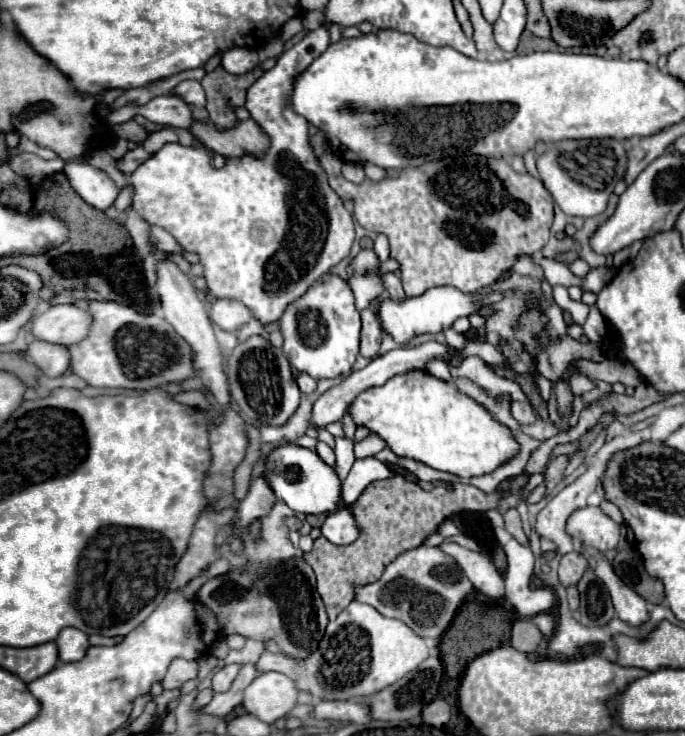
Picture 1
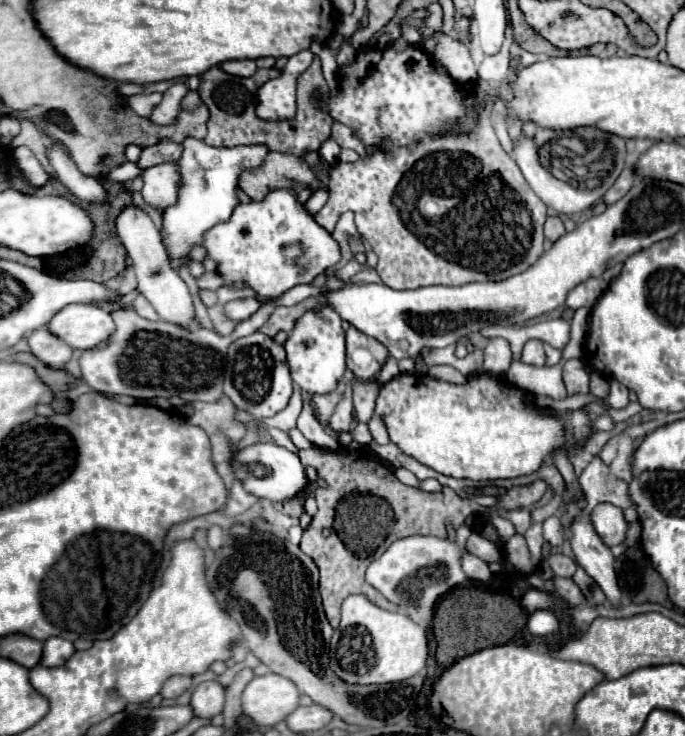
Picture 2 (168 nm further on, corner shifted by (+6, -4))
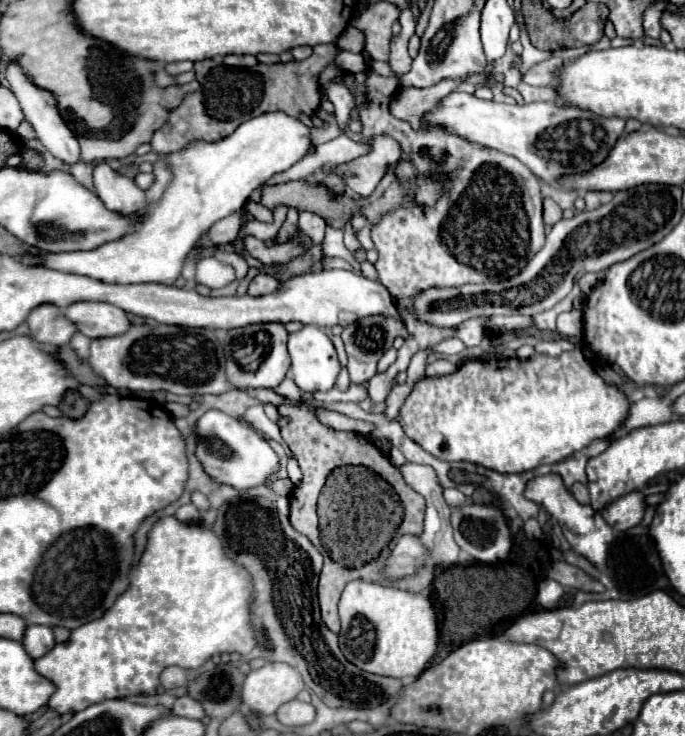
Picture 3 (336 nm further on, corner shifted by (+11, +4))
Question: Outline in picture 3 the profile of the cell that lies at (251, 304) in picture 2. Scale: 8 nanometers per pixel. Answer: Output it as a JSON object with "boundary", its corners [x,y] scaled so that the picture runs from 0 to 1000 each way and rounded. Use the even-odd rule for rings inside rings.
{"boundary":[[[378,371],[369,382],[366,382],[366,387],[364,387],[364,401],[390,401],[390,398],[399,398],[401,393],[407,390],[407,379],[401,379],[399,374],[393,374],[393,371]]]}

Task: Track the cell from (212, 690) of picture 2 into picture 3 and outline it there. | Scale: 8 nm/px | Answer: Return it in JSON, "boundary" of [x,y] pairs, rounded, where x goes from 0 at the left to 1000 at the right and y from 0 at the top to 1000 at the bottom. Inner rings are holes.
{"boundary":[[[267,944],[267,947],[255,950],[255,955],[250,961],[250,969],[258,971],[258,974],[273,974],[273,977],[296,977],[299,974],[296,961],[285,950],[279,950],[276,944]]]}

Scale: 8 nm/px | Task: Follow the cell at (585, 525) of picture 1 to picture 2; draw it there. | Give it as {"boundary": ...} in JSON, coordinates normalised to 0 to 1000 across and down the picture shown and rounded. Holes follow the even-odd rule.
{"boundary":[[[879,683],[870,686],[861,697],[861,711],[867,713],[867,719],[873,721],[876,732],[888,740],[896,743],[902,738],[911,735],[914,730],[914,708],[908,700],[908,692],[891,686],[891,683]]]}

